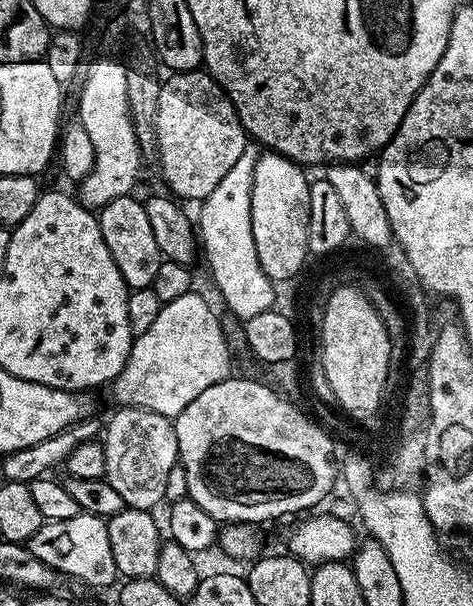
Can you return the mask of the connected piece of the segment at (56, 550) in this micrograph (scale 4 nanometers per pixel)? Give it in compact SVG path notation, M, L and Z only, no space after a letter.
M80 512L74 519L45 521L43 527L26 542L34 559L42 559L46 567L56 570L57 574L77 577L88 585L108 585L117 580L114 554L110 551L108 522L93 513Z

